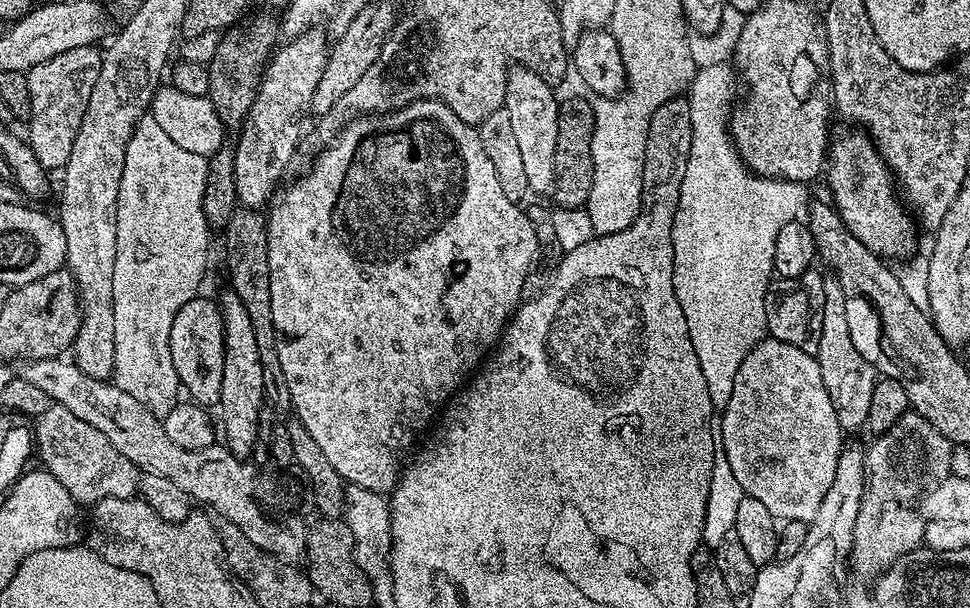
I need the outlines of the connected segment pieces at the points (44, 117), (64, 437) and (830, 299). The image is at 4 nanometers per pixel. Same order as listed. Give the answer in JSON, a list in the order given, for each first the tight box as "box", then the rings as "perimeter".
[{"box":[26,44,101,170],"perimeter":[[[91,44],[78,46],[74,50],[66,50],[66,54],[54,54],[54,58],[26,73],[30,86],[26,143],[46,170],[63,169],[70,158],[70,150],[74,150],[74,138],[80,133],[82,114],[86,114],[86,102],[90,102],[90,90],[94,90],[94,82],[98,82],[101,55],[99,47]]]},{"box":[34,404,141,506],"perimeter":[[[52,404],[50,410],[46,410],[46,414],[42,414],[35,421],[34,424],[34,448],[38,453],[38,460],[40,456],[42,468],[53,475],[54,478],[58,480],[70,492],[73,498],[77,501],[80,506],[94,506],[102,498],[110,498],[111,496],[117,496],[118,498],[130,498],[131,496],[136,496],[139,486],[141,473],[133,464],[126,459],[122,454],[118,454],[118,450],[111,444],[110,438],[106,438],[106,434],[102,434],[102,430],[94,430],[94,426],[90,426],[90,422],[82,422],[82,418],[78,418],[75,414],[70,414],[70,410],[66,410],[66,406],[61,404]]]},{"box":[815,278,878,429],"perimeter":[[[834,278],[825,279],[824,305],[818,309],[822,314],[822,342],[815,358],[822,370],[826,394],[830,394],[830,402],[834,402],[834,414],[838,414],[841,429],[863,429],[868,422],[870,398],[874,394],[878,373],[872,369],[871,362],[860,353],[859,346],[852,341],[852,324],[848,321],[848,304],[844,299],[844,287]]]}]

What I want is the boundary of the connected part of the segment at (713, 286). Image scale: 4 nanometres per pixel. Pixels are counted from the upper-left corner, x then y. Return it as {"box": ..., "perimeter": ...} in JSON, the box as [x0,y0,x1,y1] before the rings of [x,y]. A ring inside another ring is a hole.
{"box":[672,63,810,410],"perimeter":[[[731,63],[706,66],[699,69],[696,77],[692,79],[686,93],[686,99],[690,106],[690,158],[686,162],[686,178],[682,178],[682,194],[678,198],[678,210],[674,214],[674,226],[672,227],[674,294],[678,294],[678,306],[682,306],[682,314],[686,314],[686,326],[690,330],[690,338],[694,342],[694,354],[698,354],[698,366],[702,366],[702,374],[706,378],[706,390],[710,390],[710,402],[713,409],[716,410],[723,410],[730,402],[730,393],[734,390],[734,374],[738,374],[738,366],[742,366],[746,354],[759,340],[768,336],[766,314],[770,311],[768,283],[774,280],[772,267],[774,238],[778,236],[778,230],[782,230],[782,226],[786,226],[786,222],[797,219],[805,211],[806,203],[810,198],[810,195],[808,196],[809,189],[805,185],[789,180],[775,180],[769,176],[758,176],[740,161],[740,153],[732,145],[730,135],[730,113],[734,107],[734,101],[737,99],[736,84],[738,88],[738,73]]]}

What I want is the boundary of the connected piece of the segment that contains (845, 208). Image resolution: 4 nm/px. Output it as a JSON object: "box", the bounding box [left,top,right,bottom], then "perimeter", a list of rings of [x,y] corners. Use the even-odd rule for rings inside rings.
{"box":[826,130,916,258],"perimeter":[[[848,130],[852,132],[840,132],[831,137],[826,155],[826,177],[828,176],[828,188],[832,191],[830,197],[836,213],[842,218],[842,222],[866,246],[875,256],[889,258],[888,256],[913,255],[916,248],[916,232],[912,229],[913,217],[906,207],[905,201],[898,195],[898,184],[894,179],[894,173],[889,168],[880,149],[876,147],[876,141],[863,130]]]}

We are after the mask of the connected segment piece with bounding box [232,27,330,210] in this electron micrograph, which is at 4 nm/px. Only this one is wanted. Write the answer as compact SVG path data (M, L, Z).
M319 27L310 28L300 36L291 37L287 41L289 44L281 43L275 49L274 55L264 69L260 89L256 92L254 102L248 111L248 119L238 129L240 137L237 138L236 148L234 147L232 152L232 161L234 162L236 199L245 209L260 210L271 201L281 183L279 180L283 178L284 171L288 168L288 163L296 156L296 148L302 139L299 120L303 118L304 111L307 113L312 107L314 90L318 86L318 81L322 79L322 70L326 70L330 51L330 40L327 40L320 32L323 31Z

